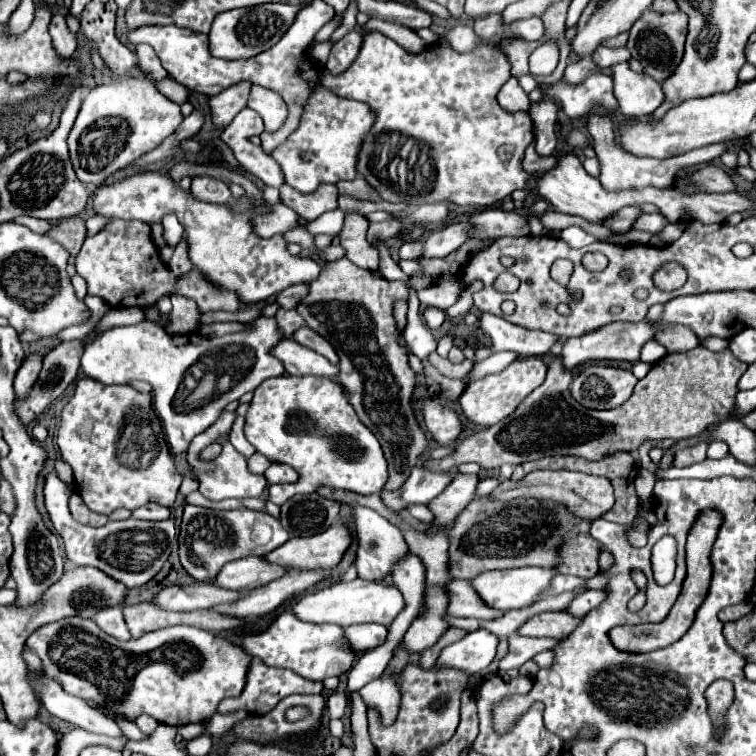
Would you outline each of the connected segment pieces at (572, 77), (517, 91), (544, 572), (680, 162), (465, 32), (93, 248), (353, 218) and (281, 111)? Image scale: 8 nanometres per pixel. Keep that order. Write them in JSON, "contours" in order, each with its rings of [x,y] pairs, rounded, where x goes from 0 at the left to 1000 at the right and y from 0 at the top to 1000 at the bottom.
{"contours":[[[[782,75],[772,77],[765,82],[754,83],[746,95],[746,101],[742,107],[747,107],[749,110],[755,110],[758,112],[763,112],[763,110],[769,110],[776,99],[782,99],[784,94],[792,94],[804,99],[810,98],[807,90],[795,91]]],[[[676,102],[660,120],[657,134],[663,136],[663,142],[668,142],[668,147],[697,147],[702,134],[697,128],[697,123],[689,118],[687,107],[681,102]]],[[[689,750],[668,755],[644,755],[623,771],[642,798],[673,808],[708,798],[718,782],[726,779],[729,766],[737,761],[726,750]]],[[[782,152],[776,157],[776,171],[779,171],[779,179],[784,181],[784,197],[795,213],[795,231],[792,231],[792,239],[798,242],[800,250],[806,253],[819,253],[819,250],[848,250],[848,247],[856,247],[856,245],[864,245],[864,247],[885,247],[890,239],[893,239],[893,231],[898,224],[903,221],[914,221],[914,218],[922,218],[922,216],[935,216],[946,208],[951,208],[966,198],[972,190],[981,188],[983,183],[971,184],[960,188],[938,192],[938,194],[927,194],[927,197],[917,197],[906,205],[896,205],[896,208],[888,208],[888,210],[858,210],[858,208],[840,208],[840,205],[832,205],[827,202],[819,192],[813,192],[811,187],[811,171],[808,171],[808,155],[806,152]]],[[[607,33],[602,38],[597,38],[589,52],[594,52],[597,62],[602,67],[626,67],[631,62],[631,46],[626,46],[626,38],[618,33]]],[[[147,290],[128,311],[112,316],[110,329],[99,343],[99,353],[118,377],[115,388],[139,396],[147,406],[200,406],[216,390],[226,388],[239,388],[258,396],[269,414],[290,409],[313,411],[319,406],[308,385],[279,377],[261,356],[231,372],[229,361],[210,343],[210,332],[200,316],[200,300],[187,292]]],[[[459,282],[456,284],[456,298],[451,303],[451,324],[459,332],[459,343],[464,343],[470,351],[496,358],[501,356],[501,337],[499,329],[491,327],[483,316],[488,292],[475,284],[475,282]]],[[[335,112],[327,142],[337,144],[345,152],[351,163],[351,173],[366,173],[380,155],[377,134],[372,134],[372,128],[364,120],[356,120],[343,112]]]]}

